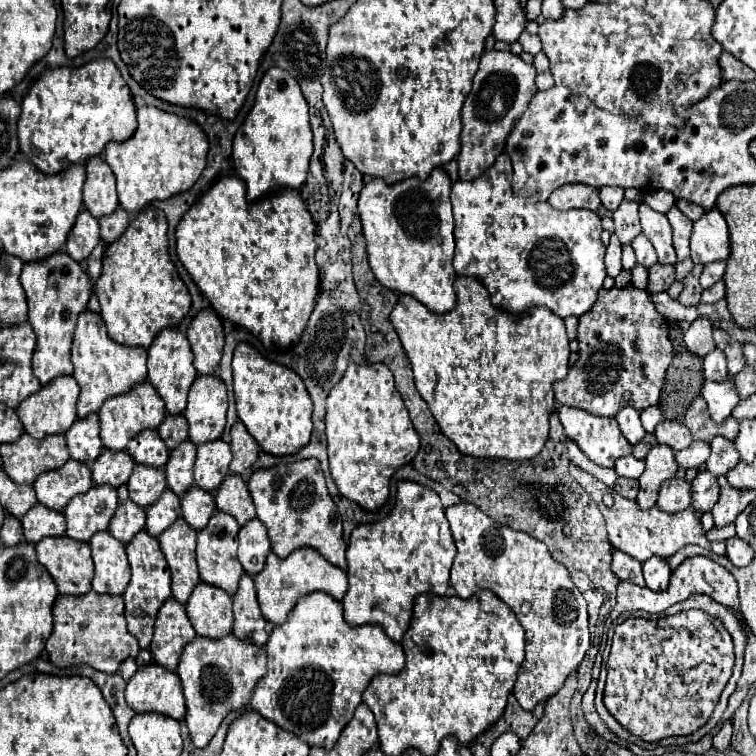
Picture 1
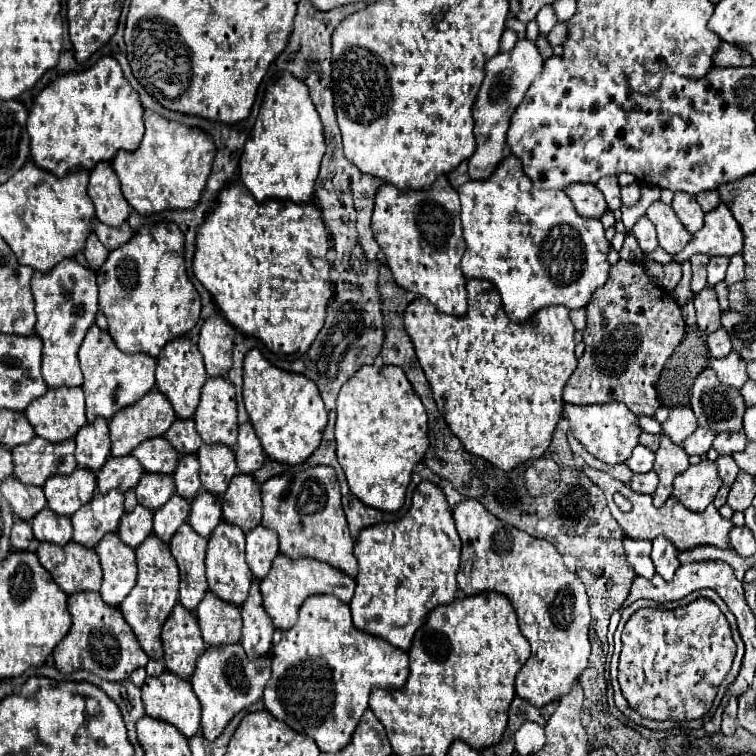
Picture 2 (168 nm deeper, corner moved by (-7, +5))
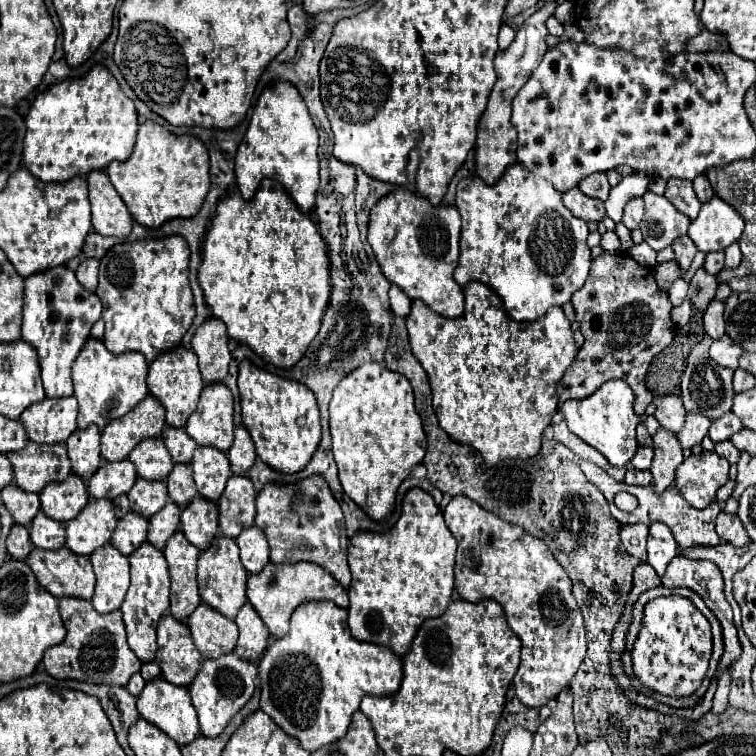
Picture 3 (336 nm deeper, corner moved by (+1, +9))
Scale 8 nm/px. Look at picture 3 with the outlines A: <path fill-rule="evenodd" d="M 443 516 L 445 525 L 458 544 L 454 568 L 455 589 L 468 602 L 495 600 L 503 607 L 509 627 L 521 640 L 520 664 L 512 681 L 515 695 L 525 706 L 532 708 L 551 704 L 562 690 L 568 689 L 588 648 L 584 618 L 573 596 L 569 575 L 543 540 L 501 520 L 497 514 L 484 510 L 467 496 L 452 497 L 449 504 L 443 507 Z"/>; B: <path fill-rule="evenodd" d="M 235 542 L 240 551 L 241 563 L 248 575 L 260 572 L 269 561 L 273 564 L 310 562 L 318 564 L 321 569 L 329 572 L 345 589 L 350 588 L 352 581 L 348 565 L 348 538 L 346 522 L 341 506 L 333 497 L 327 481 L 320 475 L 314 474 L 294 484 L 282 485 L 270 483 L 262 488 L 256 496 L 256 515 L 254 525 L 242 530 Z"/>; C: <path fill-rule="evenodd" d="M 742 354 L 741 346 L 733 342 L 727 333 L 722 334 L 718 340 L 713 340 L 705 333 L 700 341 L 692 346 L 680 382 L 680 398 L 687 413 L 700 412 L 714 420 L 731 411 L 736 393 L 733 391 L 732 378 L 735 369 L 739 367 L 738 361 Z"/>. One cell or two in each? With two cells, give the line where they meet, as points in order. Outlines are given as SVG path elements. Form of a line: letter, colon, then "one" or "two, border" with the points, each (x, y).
A: one
B: two, border (254, 525), (266, 537), (270, 560)
C: two, border (713, 340), (709, 346), (709, 355), (720, 365), (725, 365), (733, 371)

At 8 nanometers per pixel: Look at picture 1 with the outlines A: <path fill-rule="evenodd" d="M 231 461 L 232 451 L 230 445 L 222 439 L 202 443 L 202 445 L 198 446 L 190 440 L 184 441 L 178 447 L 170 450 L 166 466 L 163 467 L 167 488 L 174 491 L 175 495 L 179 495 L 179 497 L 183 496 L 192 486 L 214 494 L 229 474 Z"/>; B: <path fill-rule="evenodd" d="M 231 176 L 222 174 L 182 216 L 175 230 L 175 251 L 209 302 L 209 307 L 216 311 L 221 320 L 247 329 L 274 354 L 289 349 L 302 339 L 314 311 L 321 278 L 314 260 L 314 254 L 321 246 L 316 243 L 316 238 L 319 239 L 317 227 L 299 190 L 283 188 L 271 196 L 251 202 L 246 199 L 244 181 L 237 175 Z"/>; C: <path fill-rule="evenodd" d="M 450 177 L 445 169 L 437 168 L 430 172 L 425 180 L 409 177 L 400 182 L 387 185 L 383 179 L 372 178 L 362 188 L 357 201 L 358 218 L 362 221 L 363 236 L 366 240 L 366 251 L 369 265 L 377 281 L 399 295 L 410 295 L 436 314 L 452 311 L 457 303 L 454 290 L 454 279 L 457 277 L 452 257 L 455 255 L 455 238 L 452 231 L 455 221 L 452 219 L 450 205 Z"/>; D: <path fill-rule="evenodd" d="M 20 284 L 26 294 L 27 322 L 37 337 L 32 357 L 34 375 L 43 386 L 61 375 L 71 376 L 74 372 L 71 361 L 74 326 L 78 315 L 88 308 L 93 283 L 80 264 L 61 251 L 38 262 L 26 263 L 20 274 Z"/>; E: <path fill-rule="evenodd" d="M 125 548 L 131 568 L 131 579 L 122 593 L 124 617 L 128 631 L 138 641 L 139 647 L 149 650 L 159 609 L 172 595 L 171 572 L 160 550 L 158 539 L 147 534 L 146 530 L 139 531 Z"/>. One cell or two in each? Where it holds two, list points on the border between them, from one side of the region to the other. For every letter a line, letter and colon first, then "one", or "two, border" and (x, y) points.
A: two, border (197, 446), (192, 469), (192, 478), (195, 485)
B: one
C: one
D: one
E: one

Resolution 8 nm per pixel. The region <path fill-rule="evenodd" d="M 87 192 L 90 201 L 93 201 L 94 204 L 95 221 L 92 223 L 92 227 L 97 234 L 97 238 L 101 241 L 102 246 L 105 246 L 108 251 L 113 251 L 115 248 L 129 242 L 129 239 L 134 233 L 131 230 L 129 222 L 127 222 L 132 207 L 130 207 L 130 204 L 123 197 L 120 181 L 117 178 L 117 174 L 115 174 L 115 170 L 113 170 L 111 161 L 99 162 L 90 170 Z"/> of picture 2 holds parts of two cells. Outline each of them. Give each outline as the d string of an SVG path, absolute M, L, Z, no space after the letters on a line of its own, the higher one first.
M111 161L99 162L90 170L87 192L94 204L96 221L119 227L128 220L132 207L123 197L120 181Z
M95 220L92 223L92 227L97 234L97 238L101 241L102 246L105 246L108 251L113 251L115 248L129 242L129 239L134 233L127 221L119 225L119 227L116 227L108 226L101 221Z

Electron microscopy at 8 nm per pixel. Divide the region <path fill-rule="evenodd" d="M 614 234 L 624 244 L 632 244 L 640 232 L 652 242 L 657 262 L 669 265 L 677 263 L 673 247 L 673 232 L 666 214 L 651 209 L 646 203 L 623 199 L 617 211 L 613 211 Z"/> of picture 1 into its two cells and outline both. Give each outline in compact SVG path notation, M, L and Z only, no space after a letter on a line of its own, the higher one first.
M623 199L618 206L617 211L613 211L615 230L614 234L624 244L632 244L634 237L641 232L641 223L639 221L640 201L631 201Z
M646 203L639 206L641 232L652 242L657 253L657 262L669 265L677 263L673 247L673 232L666 214L651 209Z

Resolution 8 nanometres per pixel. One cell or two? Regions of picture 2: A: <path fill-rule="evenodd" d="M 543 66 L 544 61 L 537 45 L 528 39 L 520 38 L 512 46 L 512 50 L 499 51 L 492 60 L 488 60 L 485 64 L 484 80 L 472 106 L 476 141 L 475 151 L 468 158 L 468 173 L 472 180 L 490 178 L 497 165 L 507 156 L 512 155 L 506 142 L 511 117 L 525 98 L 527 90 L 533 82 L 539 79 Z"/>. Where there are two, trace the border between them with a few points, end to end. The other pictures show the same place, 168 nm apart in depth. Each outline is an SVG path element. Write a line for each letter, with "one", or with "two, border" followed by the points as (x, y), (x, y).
A: one

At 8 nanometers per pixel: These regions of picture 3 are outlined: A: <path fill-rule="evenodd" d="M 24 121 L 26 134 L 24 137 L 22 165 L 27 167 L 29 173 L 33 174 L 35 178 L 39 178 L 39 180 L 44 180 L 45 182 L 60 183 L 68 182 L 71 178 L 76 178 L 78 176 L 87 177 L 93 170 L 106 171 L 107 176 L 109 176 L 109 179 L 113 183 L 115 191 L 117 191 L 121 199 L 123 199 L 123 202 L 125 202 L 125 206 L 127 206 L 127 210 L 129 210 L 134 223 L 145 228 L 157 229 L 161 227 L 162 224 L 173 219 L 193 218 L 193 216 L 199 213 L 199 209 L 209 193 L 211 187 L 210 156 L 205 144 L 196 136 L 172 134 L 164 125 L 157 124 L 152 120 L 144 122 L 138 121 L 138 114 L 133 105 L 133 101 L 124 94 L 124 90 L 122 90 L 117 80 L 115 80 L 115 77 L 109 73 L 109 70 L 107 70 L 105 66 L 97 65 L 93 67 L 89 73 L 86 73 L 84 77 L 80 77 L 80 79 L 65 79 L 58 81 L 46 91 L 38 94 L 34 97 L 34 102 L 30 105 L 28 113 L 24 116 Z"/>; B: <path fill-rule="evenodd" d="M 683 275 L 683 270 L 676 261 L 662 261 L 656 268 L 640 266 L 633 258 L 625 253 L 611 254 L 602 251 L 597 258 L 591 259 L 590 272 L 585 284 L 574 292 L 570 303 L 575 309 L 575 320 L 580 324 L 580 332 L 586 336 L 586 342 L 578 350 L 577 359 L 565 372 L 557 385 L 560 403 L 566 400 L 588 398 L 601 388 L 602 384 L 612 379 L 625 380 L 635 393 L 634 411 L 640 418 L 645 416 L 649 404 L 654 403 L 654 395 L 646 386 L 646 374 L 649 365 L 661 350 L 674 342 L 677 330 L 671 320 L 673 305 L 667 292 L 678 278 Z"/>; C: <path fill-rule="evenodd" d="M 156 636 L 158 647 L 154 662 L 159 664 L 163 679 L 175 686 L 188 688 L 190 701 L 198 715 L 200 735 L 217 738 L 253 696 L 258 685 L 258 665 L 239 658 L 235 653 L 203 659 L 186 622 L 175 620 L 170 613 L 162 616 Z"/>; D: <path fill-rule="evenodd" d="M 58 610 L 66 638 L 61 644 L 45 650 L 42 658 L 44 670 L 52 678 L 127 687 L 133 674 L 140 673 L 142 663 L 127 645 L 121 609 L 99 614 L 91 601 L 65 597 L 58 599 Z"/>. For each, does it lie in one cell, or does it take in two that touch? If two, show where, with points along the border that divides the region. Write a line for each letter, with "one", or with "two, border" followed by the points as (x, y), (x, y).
A: two, border (141, 122), (137, 128), (135, 143), (128, 158), (125, 161), (114, 160), (106, 170)
B: two, border (653, 268), (654, 282), (661, 290), (666, 292)
C: two, border (204, 659), (200, 665), (199, 672), (188, 687)
D: one

